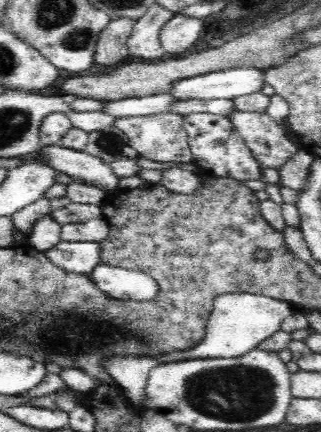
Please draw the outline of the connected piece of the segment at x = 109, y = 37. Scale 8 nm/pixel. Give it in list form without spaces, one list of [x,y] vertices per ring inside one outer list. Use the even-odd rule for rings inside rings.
[[[131,18],[110,20],[110,24],[100,33],[93,64],[102,66],[102,69],[110,69],[124,63],[124,58],[129,55],[127,40],[135,22]]]

